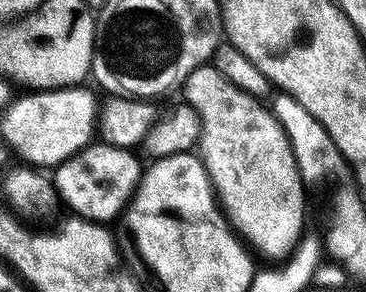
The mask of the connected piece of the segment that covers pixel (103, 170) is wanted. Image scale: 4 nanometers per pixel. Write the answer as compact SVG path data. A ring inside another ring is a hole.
M103 141L89 143L55 168L54 186L59 202L64 202L73 216L91 219L96 225L108 225L111 219L119 220L142 174L142 163L132 154L127 147L115 147Z

